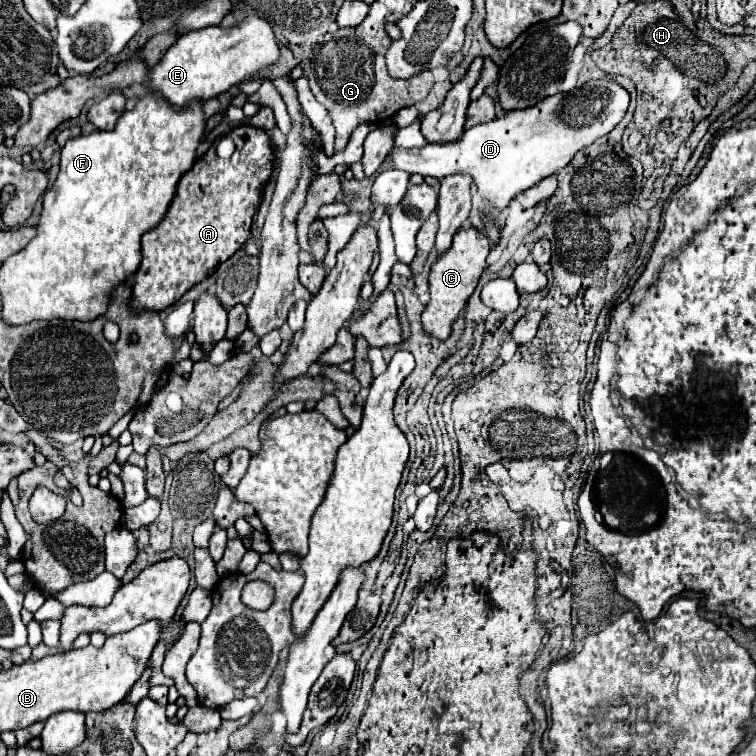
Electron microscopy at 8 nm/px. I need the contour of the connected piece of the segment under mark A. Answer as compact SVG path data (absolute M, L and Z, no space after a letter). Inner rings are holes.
M239 125L229 131L229 137L235 141L237 149L231 159L221 159L215 153L215 145L199 157L191 171L187 171L177 187L177 195L165 215L165 219L143 235L143 261L135 273L133 285L133 309L153 309L163 311L177 303L193 285L207 279L223 261L227 261L251 235L251 223L261 205L263 187L269 183L275 169L275 151L265 129L253 125Z

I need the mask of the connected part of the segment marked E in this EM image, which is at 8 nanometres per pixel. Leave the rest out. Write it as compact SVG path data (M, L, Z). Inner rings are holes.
M247 17L233 29L205 27L189 31L177 39L177 43L163 55L163 59L151 69L147 89L165 97L171 105L187 105L195 99L207 101L229 91L233 85L255 77L261 67L267 67L279 59L279 45L275 35L261 17Z

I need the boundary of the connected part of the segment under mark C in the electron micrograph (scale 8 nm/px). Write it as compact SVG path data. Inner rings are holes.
M475 227L471 229L459 229L453 245L437 257L437 261L431 267L429 273L429 291L431 291L431 301L427 309L423 311L423 327L427 333L431 333L437 339L447 339L451 333L453 321L459 317L459 313L465 309L467 299L473 295L477 281L485 269L485 259L489 255L489 239Z

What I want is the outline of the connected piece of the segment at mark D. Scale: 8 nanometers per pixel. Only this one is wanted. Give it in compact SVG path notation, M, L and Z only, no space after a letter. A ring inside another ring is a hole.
M613 79L589 81L569 93L555 93L529 109L505 111L497 119L467 129L461 139L453 143L427 143L419 149L395 147L389 155L397 169L407 173L431 175L443 179L453 173L469 173L481 195L497 211L505 209L511 199L539 183L541 179L561 171L573 155L595 139L611 133L625 117L629 107L629 93Z

